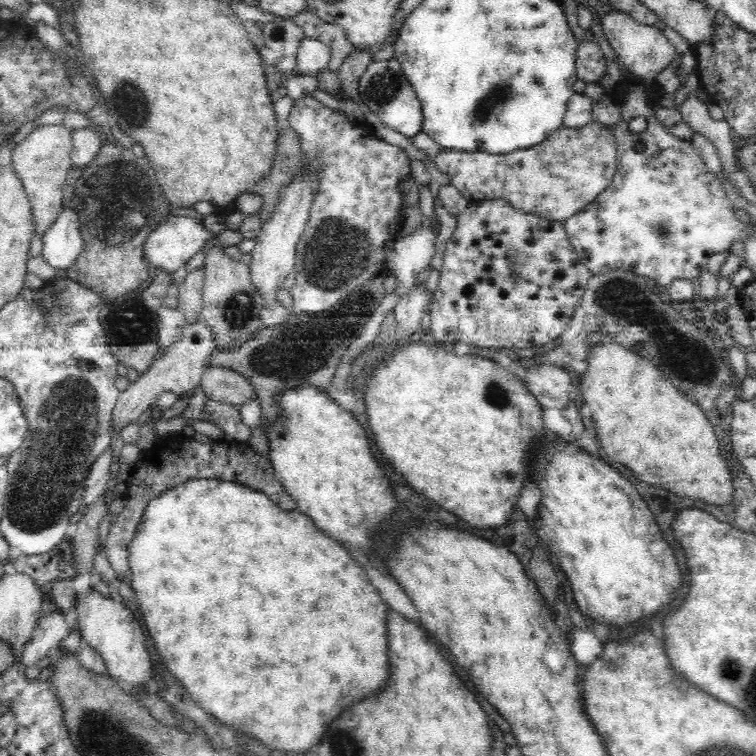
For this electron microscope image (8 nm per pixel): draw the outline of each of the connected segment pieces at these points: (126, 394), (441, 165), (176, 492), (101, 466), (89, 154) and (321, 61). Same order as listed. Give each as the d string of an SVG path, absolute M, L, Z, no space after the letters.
M203 320L189 324L176 344L165 348L148 371L141 374L136 382L130 383L125 391L119 393L112 411L110 426L108 426L110 436L114 433L120 435L129 424L138 424L138 418L157 402L157 398L162 393L172 392L172 394L182 396L192 392L202 380L200 375L206 368L206 360L214 347L214 335Z
M593 120L582 128L568 128L562 125L546 140L524 150L515 150L508 154L488 154L443 149L432 158L432 161L444 176L450 178L451 184L469 203L478 204L500 198L508 201L512 207L516 207L516 210L523 210L524 213L538 215L540 218L564 222L582 207L594 202L612 182L617 169L617 145L611 127Z
M190 479L160 493L148 503L136 534L129 542L128 560L132 590L144 612L144 628L148 628L163 665L182 682L202 711L243 733L244 738L257 738L272 750L306 752L320 742L324 726L328 726L328 722L332 722L332 718L336 718L352 698L376 690L376 686L388 678L388 640L384 630L384 614L388 607L378 590L370 584L366 572L346 550L342 550L332 538L324 536L308 515L297 510L282 512L267 495L252 490L252 487L218 479Z
M108 447L92 464L89 470L84 492L82 494L82 503L88 506L94 504L96 500L106 494L108 479L110 479L110 456L112 450Z
M91 126L74 128L71 131L72 150L70 153L73 166L85 168L97 155L105 139Z
M304 37L297 50L297 65L293 75L316 76L324 67L329 66L331 48L324 42Z

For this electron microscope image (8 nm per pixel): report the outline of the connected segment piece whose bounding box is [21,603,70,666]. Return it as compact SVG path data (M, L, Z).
M55 603L46 614L40 614L36 620L30 640L21 650L21 662L26 666L32 666L48 654L48 650L59 646L68 633L70 627L64 619L62 611Z

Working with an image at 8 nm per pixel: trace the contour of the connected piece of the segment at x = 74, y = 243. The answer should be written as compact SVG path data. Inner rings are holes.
M65 206L44 234L42 257L56 271L66 271L83 250L81 214Z

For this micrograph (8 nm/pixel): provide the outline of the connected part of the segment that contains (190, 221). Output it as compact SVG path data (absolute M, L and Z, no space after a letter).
M174 215L161 222L160 226L148 236L143 245L143 259L146 260L148 266L152 265L172 275L188 263L212 236L213 234L206 230L202 221L192 217Z

